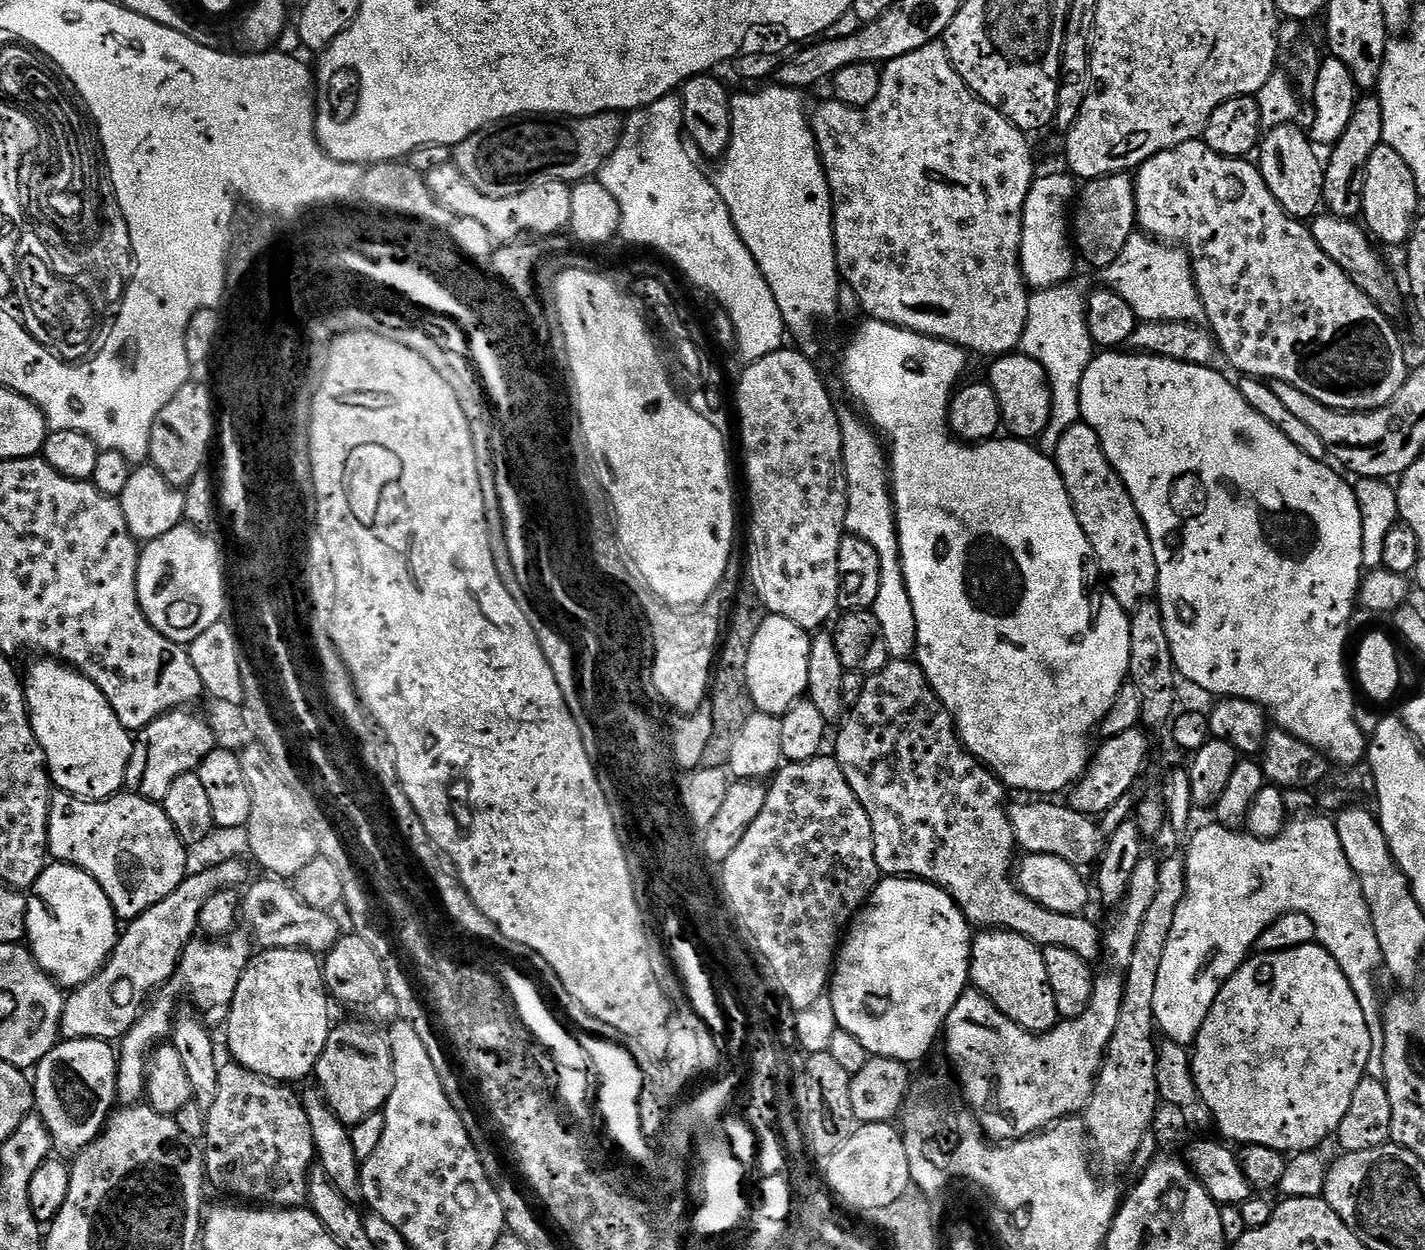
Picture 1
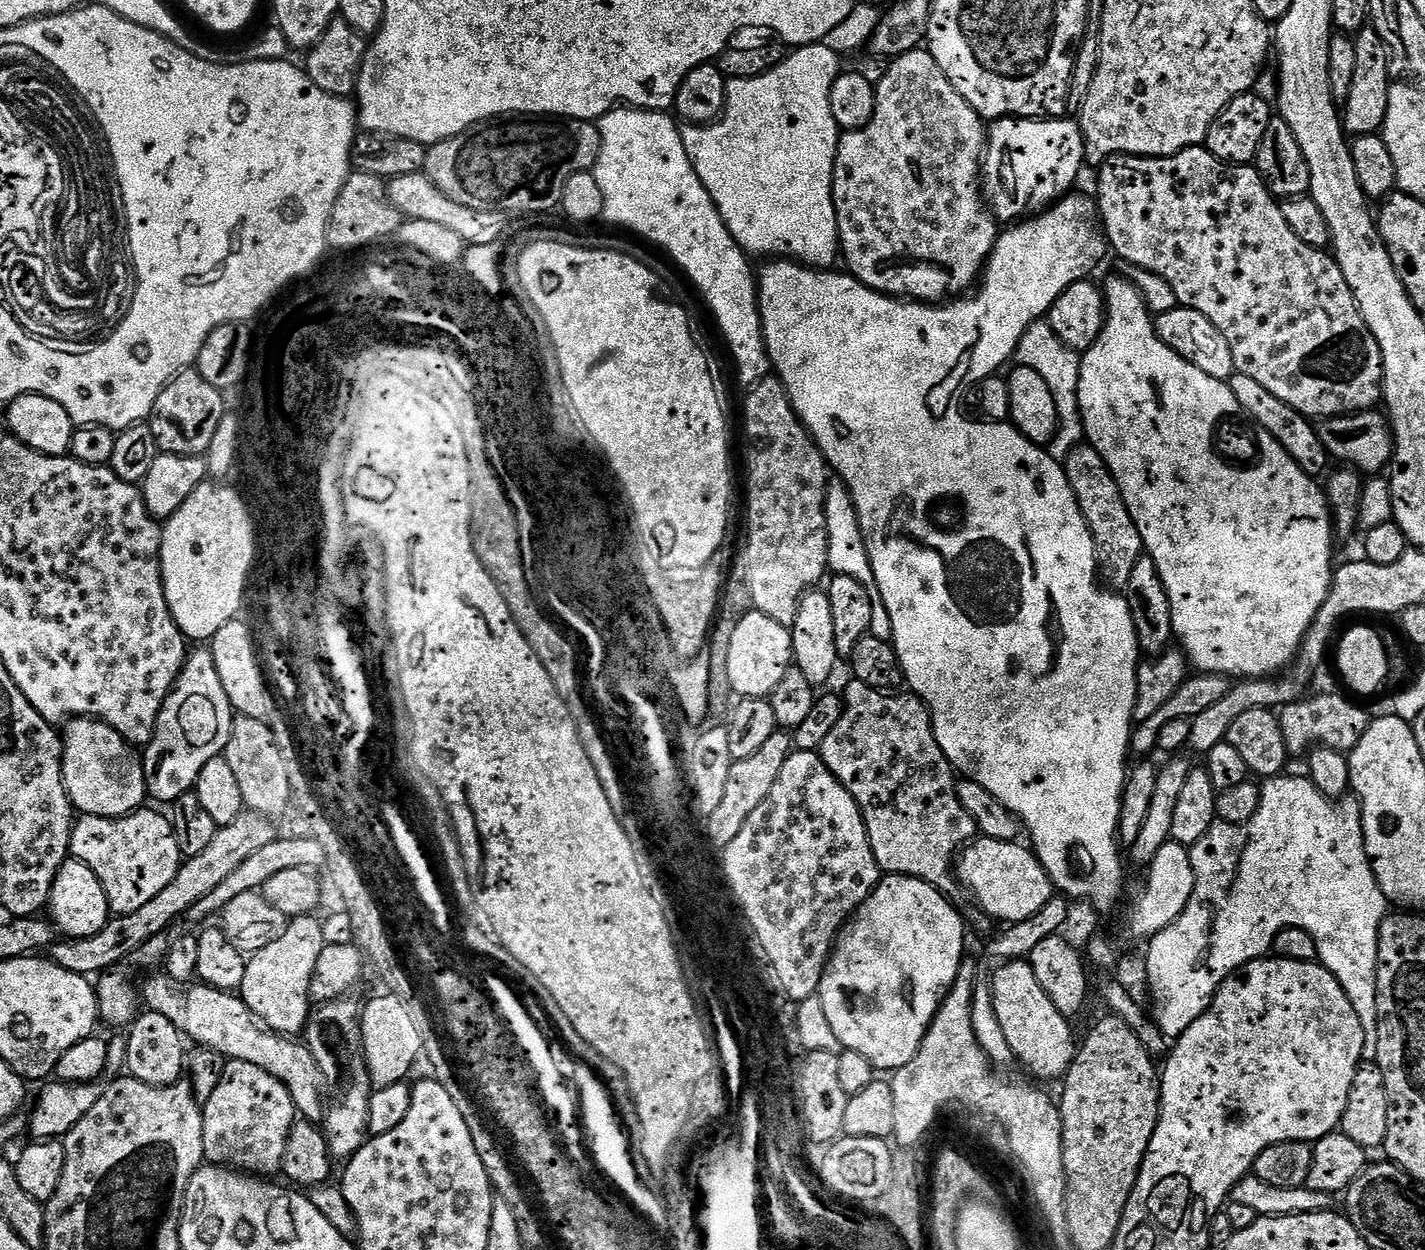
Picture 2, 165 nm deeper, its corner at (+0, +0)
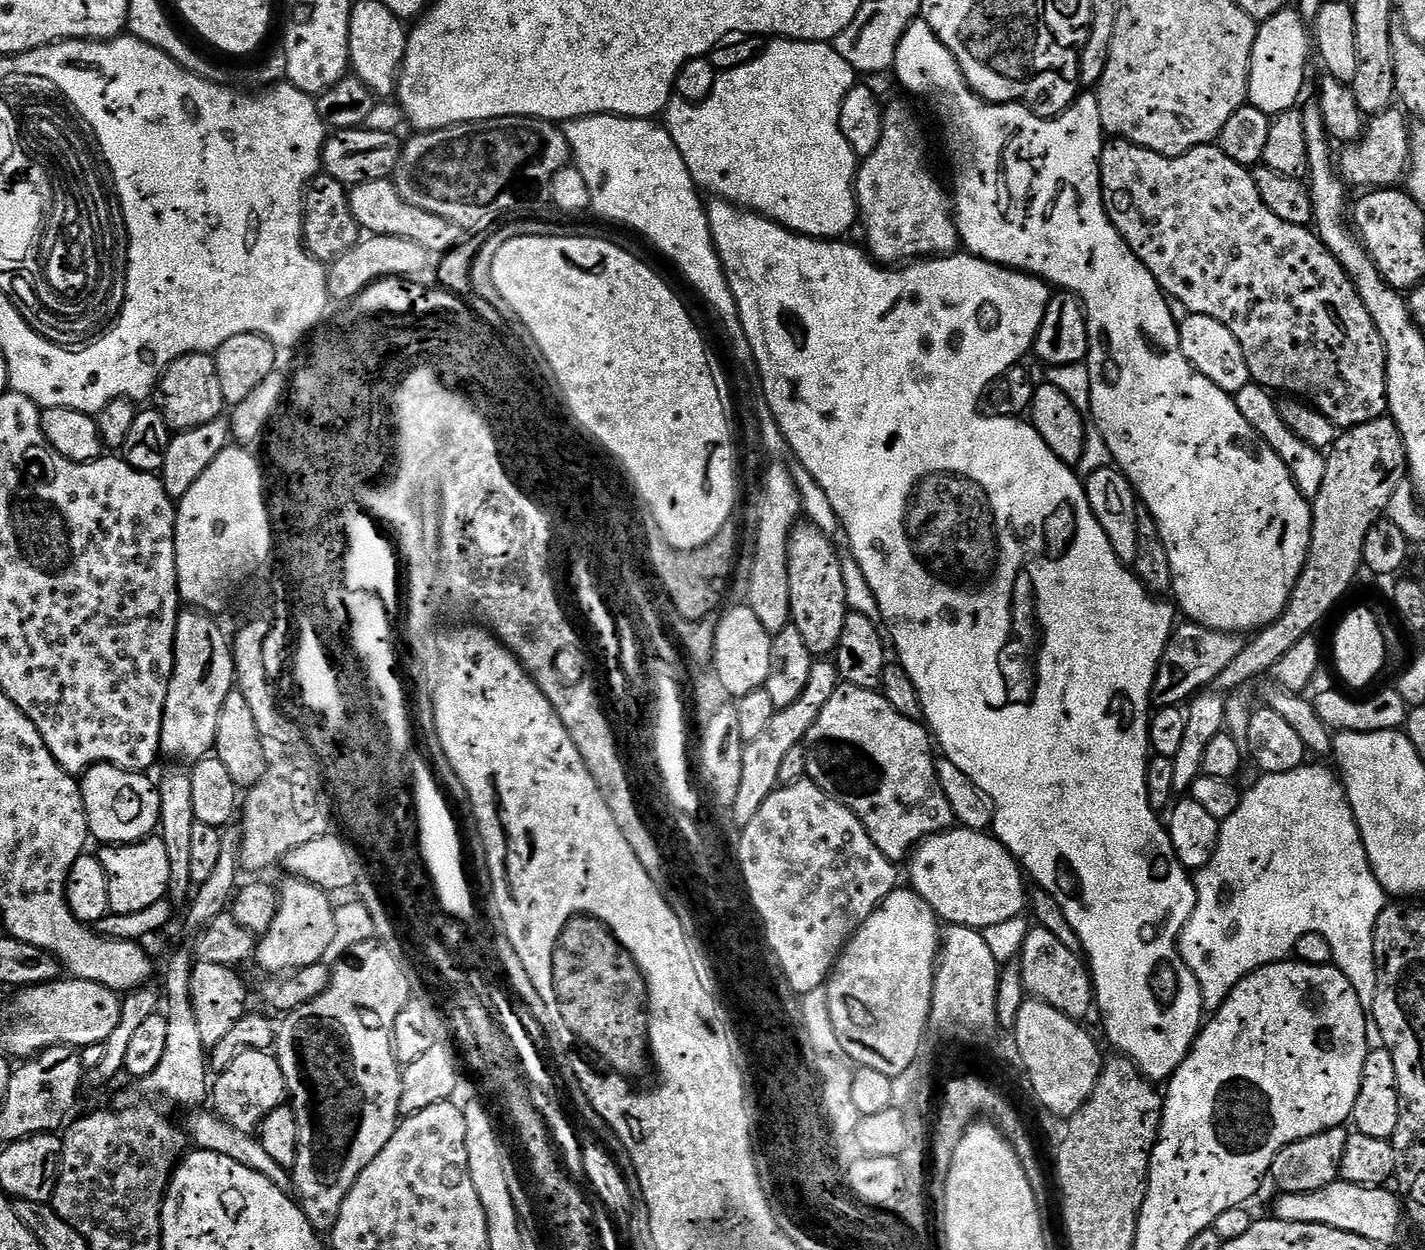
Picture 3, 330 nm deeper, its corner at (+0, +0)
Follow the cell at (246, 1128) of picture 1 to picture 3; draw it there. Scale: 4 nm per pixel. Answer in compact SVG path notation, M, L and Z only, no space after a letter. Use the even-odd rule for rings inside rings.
M249 1048L238 1054L238 1058L234 1058L234 1062L230 1062L230 1066L215 1077L210 1088L210 1104L216 1115L234 1126L234 1130L249 1134L259 1129L270 1110L285 1107L287 1100L288 1087L282 1066L271 1051L259 1048Z

